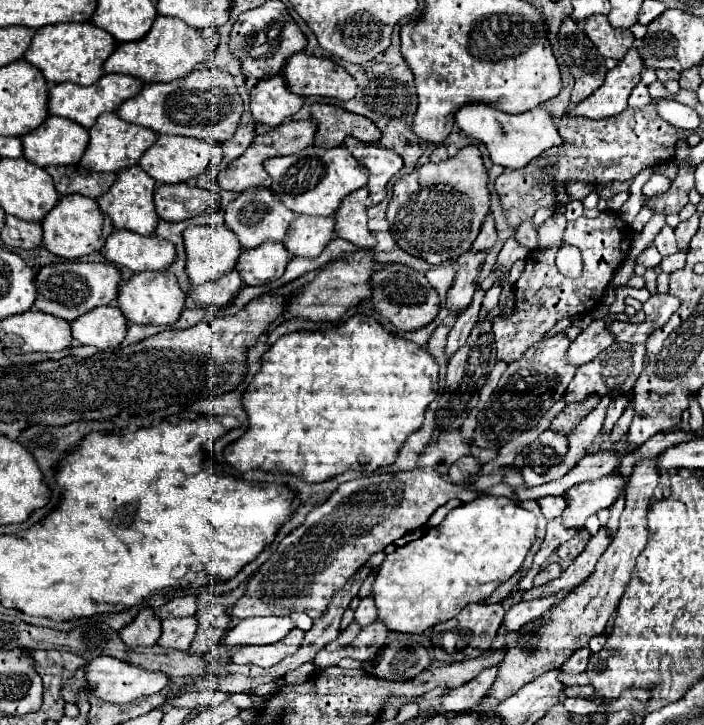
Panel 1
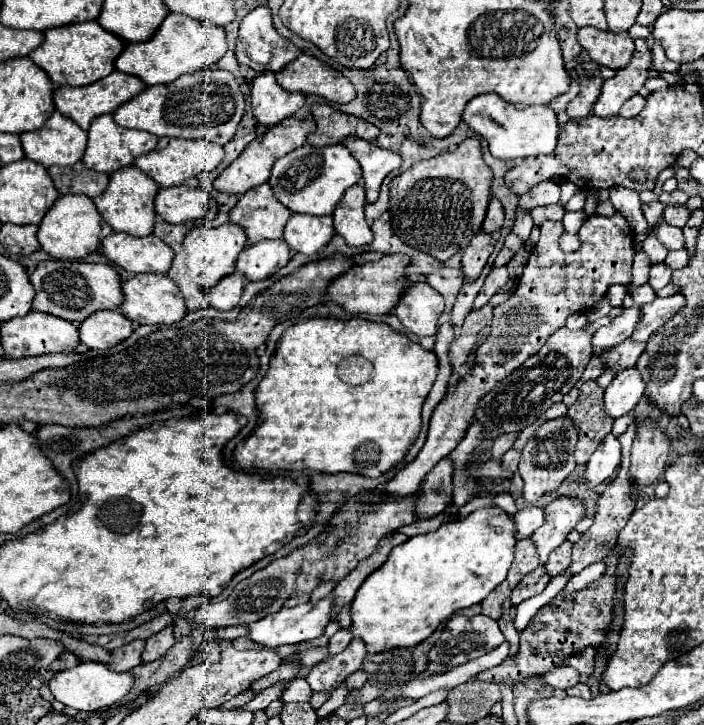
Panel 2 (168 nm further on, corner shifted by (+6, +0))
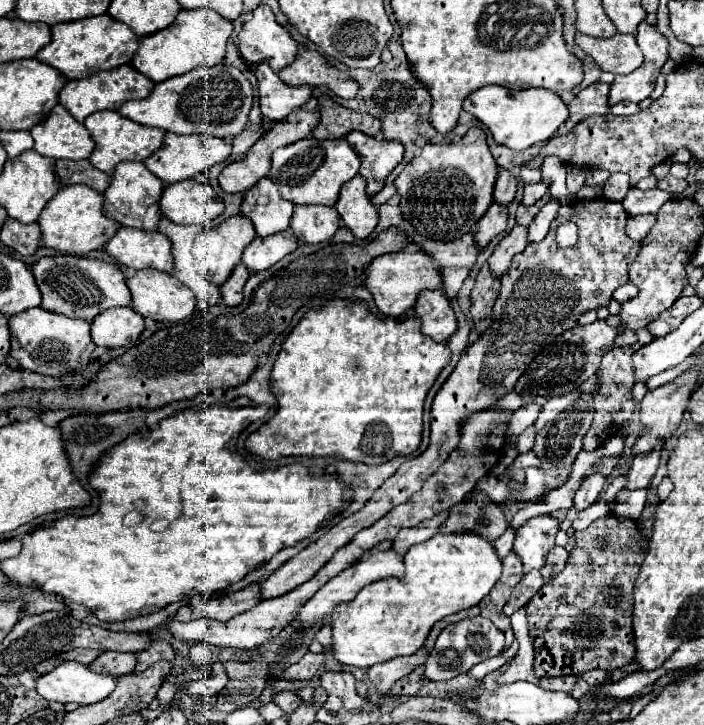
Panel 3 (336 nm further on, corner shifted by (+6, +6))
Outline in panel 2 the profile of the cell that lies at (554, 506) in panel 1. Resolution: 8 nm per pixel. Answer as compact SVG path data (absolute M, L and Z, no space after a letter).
M527 506L513 516L513 522L515 522L515 538L517 540L529 538L543 522L543 508Z

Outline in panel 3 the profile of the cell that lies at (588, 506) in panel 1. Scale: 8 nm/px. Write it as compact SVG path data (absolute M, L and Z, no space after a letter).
M549 514L535 516L517 530L513 550L521 556L525 574L533 568L543 568L547 552L555 546L557 530L559 530L559 520Z

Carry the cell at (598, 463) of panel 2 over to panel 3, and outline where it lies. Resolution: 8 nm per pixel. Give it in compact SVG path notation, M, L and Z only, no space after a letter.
M595 472L595 474L591 474L591 476L587 476L585 480L583 480L583 484L581 484L581 488L577 490L577 494L575 494L575 508L577 510L585 510L587 506L591 506L597 498L599 498L599 494L603 492L603 486L607 484L607 480L603 480L603 476L599 476L599 472Z

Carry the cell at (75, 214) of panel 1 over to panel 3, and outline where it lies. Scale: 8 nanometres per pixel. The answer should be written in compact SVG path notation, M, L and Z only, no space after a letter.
M79 184L61 188L51 198L47 208L43 208L37 220L41 226L43 244L47 248L53 248L63 254L73 254L73 256L83 256L91 250L99 250L103 244L107 244L107 240L111 238L113 226L115 226L113 220L103 216L101 206L103 206L103 196L95 192L93 188L79 186Z

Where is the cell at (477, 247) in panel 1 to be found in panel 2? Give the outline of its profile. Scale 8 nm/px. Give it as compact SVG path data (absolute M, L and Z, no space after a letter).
M493 196L491 202L489 202L487 218L485 218L485 222L483 222L483 230L487 230L487 232L497 232L497 230L501 230L501 226L503 226L503 216L505 216L505 210L503 210L501 202Z

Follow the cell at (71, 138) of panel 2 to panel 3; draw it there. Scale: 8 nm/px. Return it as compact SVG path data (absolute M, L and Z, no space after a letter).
M57 104L49 116L29 132L35 140L33 150L47 158L83 160L89 158L95 146L87 128L77 122L61 104Z

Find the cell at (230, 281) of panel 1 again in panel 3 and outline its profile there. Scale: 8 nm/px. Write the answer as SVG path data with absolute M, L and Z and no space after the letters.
M239 264L225 280L225 284L221 284L221 298L227 306L237 306L241 302L241 290L247 278L249 278L249 270L243 264Z

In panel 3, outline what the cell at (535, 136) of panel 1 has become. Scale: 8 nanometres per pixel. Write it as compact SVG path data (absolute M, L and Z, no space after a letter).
M483 86L481 90L467 96L467 100L463 102L463 110L481 120L481 124L491 130L497 144L503 144L515 152L539 142L547 142L569 116L563 100L555 92L541 88L505 92L503 86Z

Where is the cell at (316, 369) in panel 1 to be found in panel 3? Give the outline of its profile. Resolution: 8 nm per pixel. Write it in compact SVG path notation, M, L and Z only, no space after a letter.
M327 302L323 308L307 312L283 340L271 372L271 394L277 398L279 408L259 432L247 438L245 448L265 460L281 456L331 456L371 466L385 464L395 456L409 456L421 444L425 396L449 360L451 350L447 344L437 344L423 336L417 318L377 318L363 302Z

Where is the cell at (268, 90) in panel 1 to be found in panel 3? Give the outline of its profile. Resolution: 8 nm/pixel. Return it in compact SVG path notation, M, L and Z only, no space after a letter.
M257 64L255 76L259 82L259 106L263 116L279 122L291 112L299 110L309 98L309 86L287 86L281 78L269 68L269 64Z

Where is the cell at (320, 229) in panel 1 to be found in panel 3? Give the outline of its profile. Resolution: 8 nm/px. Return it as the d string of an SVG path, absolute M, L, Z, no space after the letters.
M295 206L291 230L301 244L329 240L339 228L339 212L331 206Z

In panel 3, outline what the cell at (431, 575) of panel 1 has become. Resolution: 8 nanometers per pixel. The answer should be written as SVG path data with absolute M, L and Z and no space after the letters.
M451 532L451 534L437 534L423 544L415 544L405 554L405 576L403 578L387 578L377 580L375 584L367 584L361 588L359 594L351 602L339 604L331 612L331 626L333 626L333 654L341 664L357 666L357 668L371 668L373 664L387 662L395 656L409 656L415 654L427 634L431 632L433 624L443 616L455 614L463 608L471 608L489 594L503 572L503 562L495 556L493 544L475 534L475 532Z

